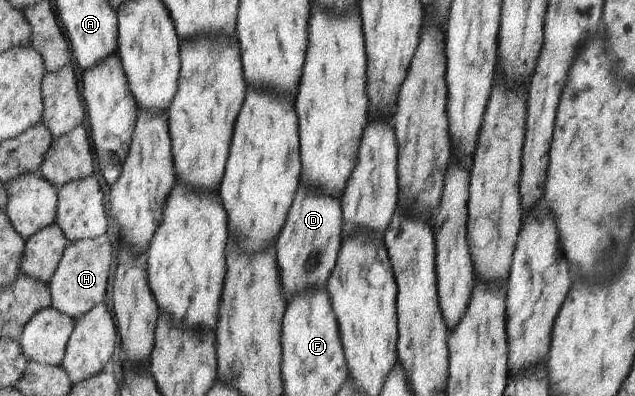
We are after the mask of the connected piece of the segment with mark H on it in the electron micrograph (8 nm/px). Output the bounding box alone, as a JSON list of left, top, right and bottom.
[49,235,113,320]

